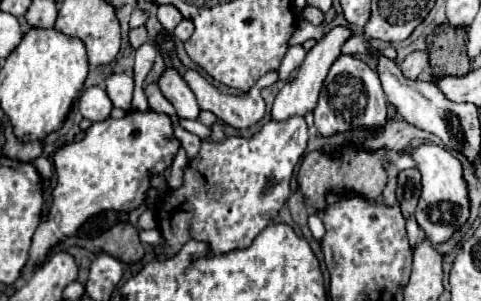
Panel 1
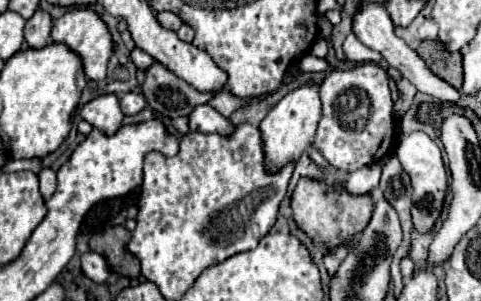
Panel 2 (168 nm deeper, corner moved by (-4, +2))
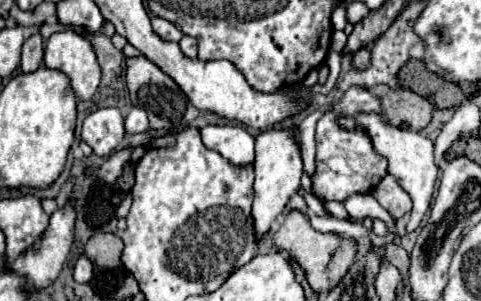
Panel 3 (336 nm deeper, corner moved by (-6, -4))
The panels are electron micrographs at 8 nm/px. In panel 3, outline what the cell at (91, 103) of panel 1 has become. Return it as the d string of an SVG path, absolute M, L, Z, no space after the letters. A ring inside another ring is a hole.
M101 108L91 112L83 122L81 138L87 142L93 152L101 158L107 158L125 136L123 116L117 108Z

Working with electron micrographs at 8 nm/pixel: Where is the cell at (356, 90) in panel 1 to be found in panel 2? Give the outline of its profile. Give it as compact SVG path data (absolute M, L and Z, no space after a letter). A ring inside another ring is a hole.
M357 64L351 70L335 68L321 84L321 102L323 114L313 144L333 168L353 172L391 152L395 134L393 100L387 86L387 74L381 66Z

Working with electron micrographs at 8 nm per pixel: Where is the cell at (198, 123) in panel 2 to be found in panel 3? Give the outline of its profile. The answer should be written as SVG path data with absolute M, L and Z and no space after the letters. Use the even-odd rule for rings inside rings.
M205 126L201 130L203 144L215 152L219 152L225 160L229 160L235 166L253 166L255 162L255 138L243 128L243 126Z

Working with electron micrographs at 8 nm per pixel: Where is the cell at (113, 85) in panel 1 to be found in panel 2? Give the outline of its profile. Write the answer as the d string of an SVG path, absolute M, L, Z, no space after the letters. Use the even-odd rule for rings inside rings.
M127 92L119 102L121 102L121 110L125 114L137 114L145 108L145 98L139 92Z

